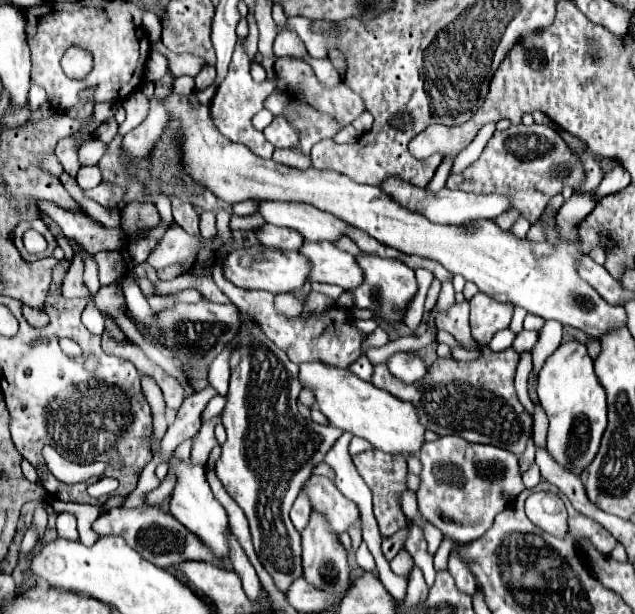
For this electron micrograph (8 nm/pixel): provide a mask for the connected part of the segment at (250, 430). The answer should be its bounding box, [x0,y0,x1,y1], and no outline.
[215,311,343,593]

